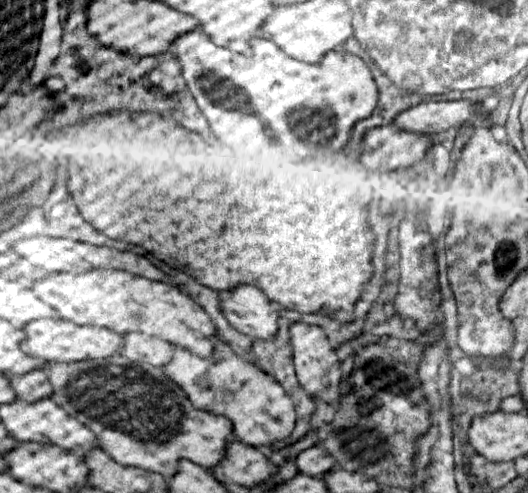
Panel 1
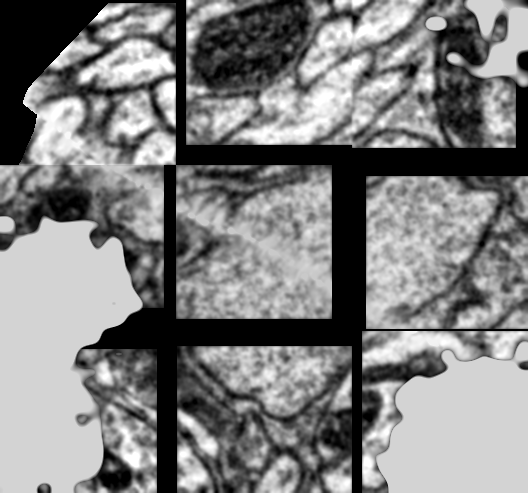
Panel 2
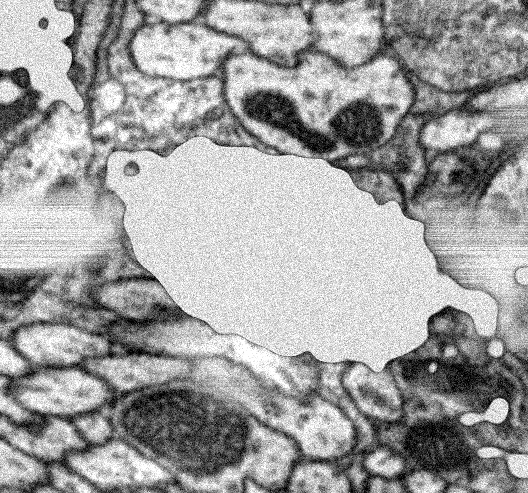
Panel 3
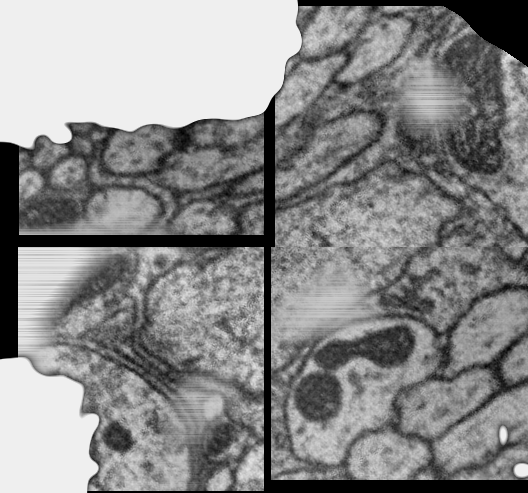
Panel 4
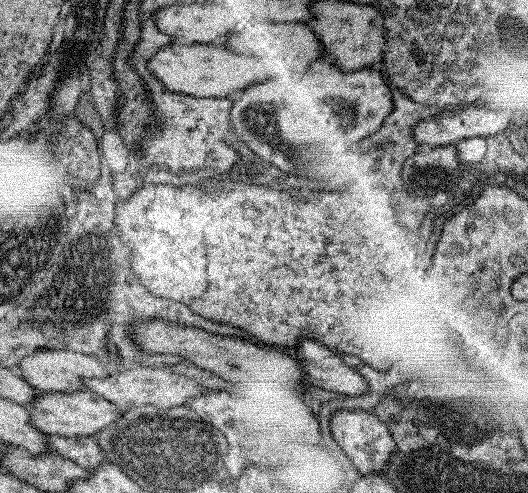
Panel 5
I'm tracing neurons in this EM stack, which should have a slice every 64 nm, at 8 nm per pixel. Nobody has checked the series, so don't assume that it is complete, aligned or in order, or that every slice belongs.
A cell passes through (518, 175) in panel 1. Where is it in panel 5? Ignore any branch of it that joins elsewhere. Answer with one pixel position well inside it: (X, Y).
(483, 248)

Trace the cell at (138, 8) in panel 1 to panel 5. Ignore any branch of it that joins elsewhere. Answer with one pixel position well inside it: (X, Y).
(202, 71)

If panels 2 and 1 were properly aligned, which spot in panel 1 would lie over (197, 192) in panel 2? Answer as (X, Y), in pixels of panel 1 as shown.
(255, 335)

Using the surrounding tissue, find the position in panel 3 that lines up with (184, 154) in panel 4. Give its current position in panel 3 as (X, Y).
(299, 399)

